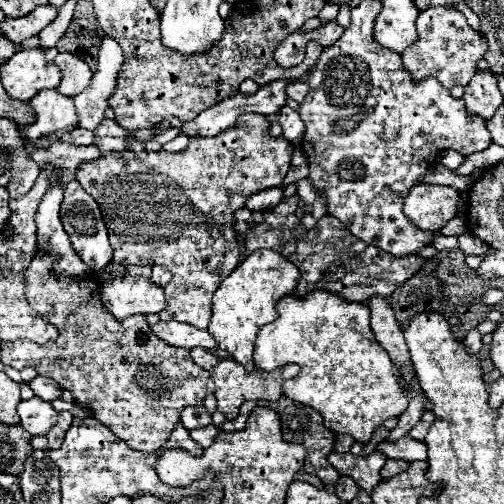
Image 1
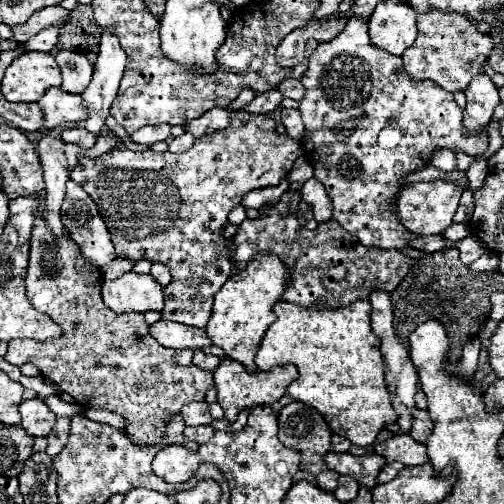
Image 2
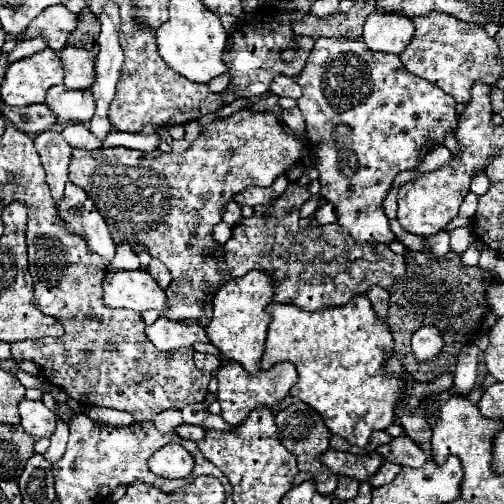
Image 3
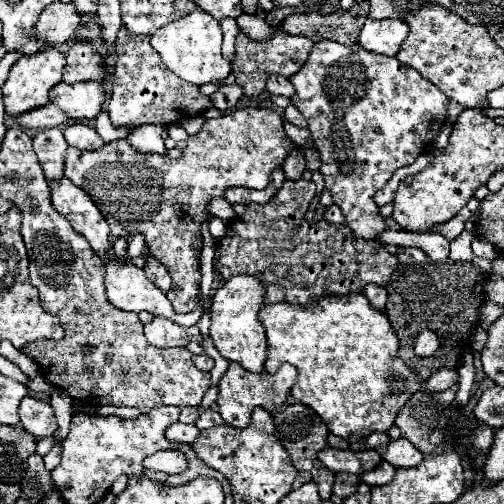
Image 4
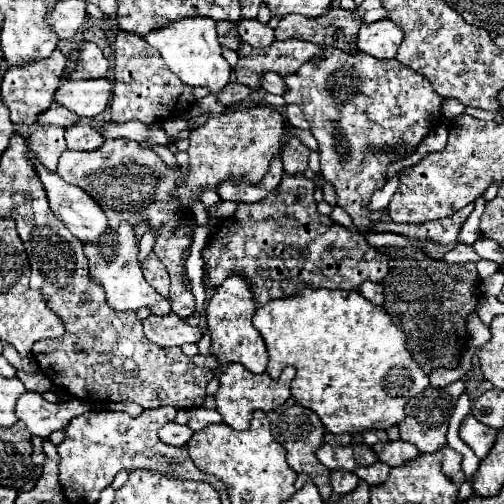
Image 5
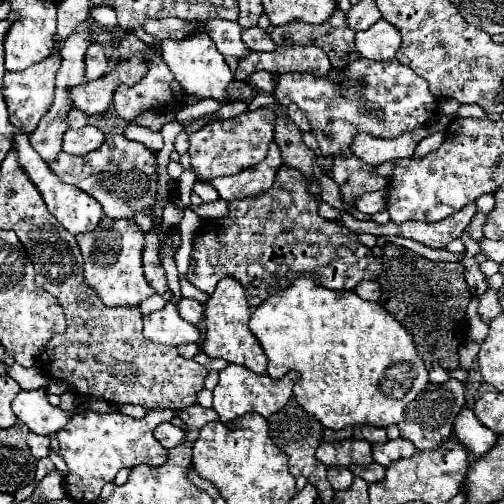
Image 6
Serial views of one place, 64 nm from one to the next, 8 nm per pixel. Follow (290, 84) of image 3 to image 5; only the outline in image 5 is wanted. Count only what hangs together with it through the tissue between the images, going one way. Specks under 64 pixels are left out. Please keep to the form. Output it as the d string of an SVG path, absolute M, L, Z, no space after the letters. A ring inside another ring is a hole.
M266 72L262 78L260 78L260 84L266 92L270 94L284 94L286 92L286 84L284 84L284 78L276 72Z

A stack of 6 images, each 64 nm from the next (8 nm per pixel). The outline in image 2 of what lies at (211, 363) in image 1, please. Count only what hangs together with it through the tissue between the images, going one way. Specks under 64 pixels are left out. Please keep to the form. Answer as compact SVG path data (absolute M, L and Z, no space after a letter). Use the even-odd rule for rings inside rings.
M194 350L194 364L202 370L214 370L218 364L220 364L220 358L218 356L212 356L212 354L206 354L202 350Z

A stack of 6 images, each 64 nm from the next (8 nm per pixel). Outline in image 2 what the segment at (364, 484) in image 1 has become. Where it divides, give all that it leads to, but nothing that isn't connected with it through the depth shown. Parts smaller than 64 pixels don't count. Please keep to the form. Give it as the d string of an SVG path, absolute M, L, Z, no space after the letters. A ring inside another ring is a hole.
M328 452L326 454L326 464L328 468L332 468L338 474L348 474L352 476L358 484L366 486L368 490L372 490L378 480L378 472L380 468L386 464L384 456L380 454L366 454L366 456L352 456L350 452L338 454L338 452Z

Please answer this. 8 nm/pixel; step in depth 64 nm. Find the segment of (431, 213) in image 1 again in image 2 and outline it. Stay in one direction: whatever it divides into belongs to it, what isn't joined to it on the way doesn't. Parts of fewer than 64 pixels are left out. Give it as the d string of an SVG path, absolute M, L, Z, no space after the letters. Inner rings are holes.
M442 180L408 184L402 188L400 198L398 198L400 220L414 234L442 234L452 224L452 218L458 208L462 192L464 192L464 188L460 188L456 184L446 184Z

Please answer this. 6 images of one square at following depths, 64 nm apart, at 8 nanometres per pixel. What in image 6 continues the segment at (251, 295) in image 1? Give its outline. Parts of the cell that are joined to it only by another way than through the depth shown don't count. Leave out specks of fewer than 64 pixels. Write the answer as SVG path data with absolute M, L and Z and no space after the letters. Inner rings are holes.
M222 278L216 286L216 292L208 298L204 316L206 316L206 338L204 338L204 354L212 358L224 358L226 362L240 364L254 374L266 374L268 358L264 356L264 350L260 348L260 342L256 336L252 336L252 330L248 328L252 308L246 302L244 286L238 280Z

